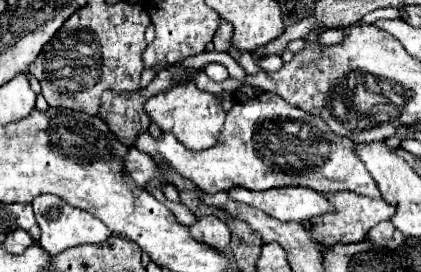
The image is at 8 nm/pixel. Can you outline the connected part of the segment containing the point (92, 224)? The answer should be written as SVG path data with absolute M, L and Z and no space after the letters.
M42 194L32 202L32 206L34 206L36 222L38 222L40 232L42 232L38 242L50 254L58 254L62 250L68 250L68 248L80 246L80 244L98 244L98 242L104 242L110 236L110 230L102 224L102 220L94 218L92 214L88 214L80 208L74 208L74 206L66 204L58 196Z

